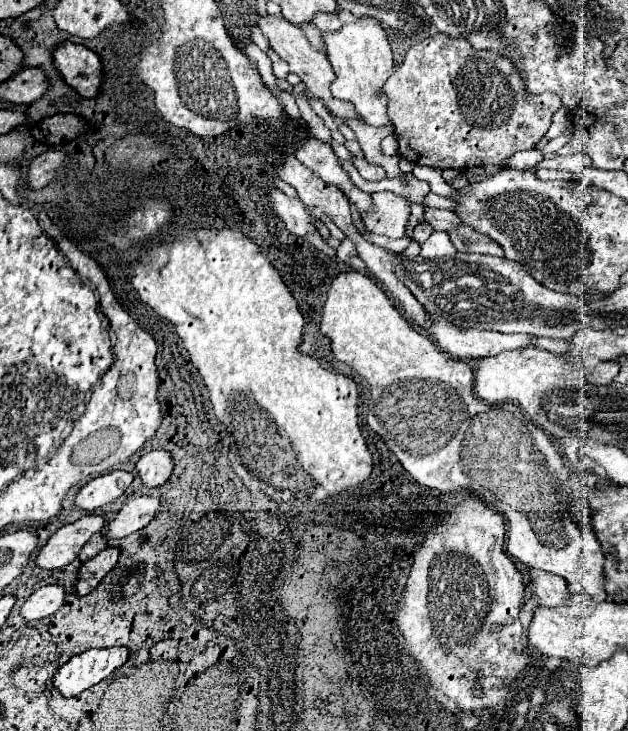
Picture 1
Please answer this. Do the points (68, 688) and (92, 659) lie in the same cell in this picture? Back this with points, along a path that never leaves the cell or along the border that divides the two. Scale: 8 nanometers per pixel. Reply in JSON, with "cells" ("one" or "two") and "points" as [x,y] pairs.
{"cells":"one","points":[[85,676]]}

